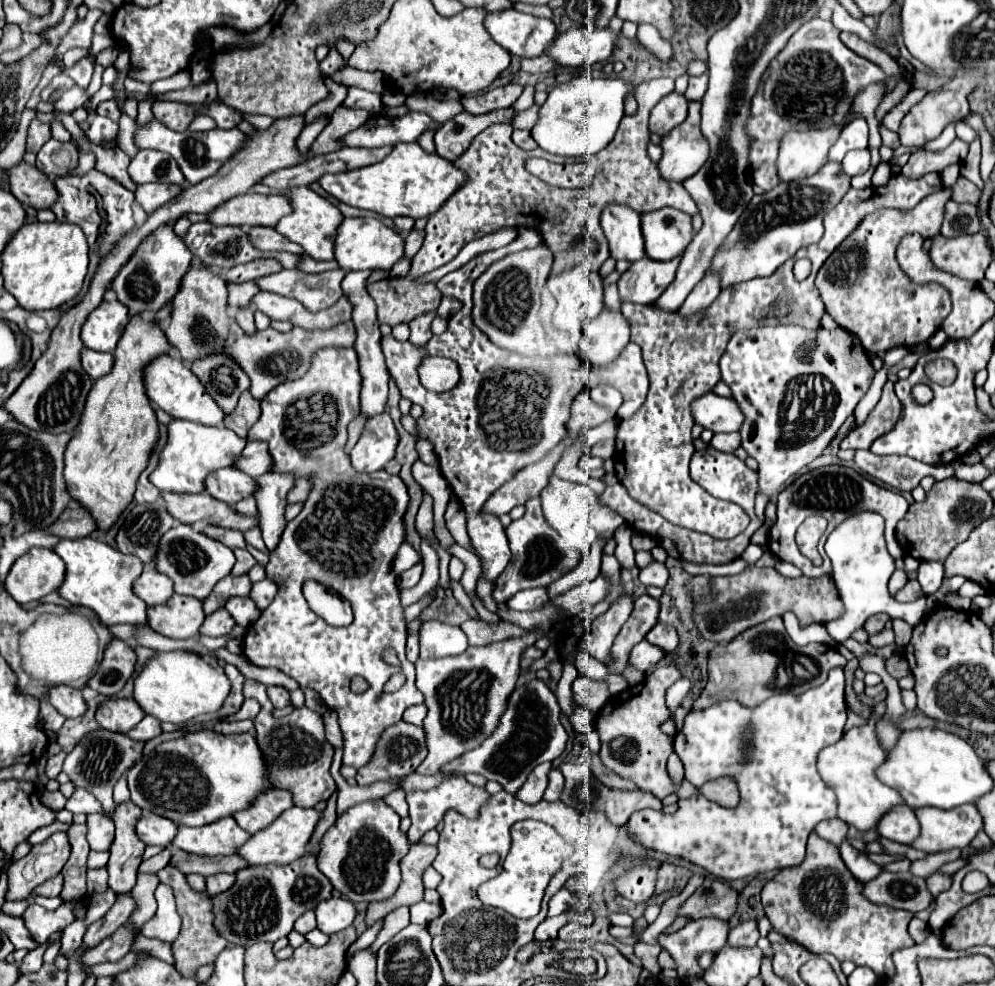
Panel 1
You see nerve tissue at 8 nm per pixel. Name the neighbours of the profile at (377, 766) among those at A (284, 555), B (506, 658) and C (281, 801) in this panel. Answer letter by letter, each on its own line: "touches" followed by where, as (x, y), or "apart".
A: touches (377, 741)
B: touches (426, 747)
C: apart

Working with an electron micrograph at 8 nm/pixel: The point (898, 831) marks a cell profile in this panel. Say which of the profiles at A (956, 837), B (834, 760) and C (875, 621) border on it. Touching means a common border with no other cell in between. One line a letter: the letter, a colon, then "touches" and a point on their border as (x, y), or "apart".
A: touches (919, 824)
B: touches (886, 813)
C: apart

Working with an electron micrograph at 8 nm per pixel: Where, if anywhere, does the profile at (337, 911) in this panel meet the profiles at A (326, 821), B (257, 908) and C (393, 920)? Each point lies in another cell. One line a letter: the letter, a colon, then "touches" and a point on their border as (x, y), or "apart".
A: apart
B: touches (321, 901)
C: apart

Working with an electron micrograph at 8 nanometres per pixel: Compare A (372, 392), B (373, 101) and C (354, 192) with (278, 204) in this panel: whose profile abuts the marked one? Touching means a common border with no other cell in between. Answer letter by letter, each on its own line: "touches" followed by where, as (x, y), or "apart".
A: apart
B: apart
C: apart

